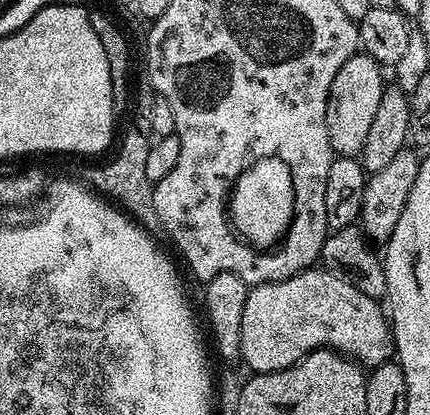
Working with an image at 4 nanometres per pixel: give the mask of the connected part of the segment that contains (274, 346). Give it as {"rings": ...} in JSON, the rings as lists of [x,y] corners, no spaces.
{"rings":[[[309,267],[285,281],[249,288],[246,307],[242,307],[240,357],[253,374],[289,369],[308,353],[327,348],[364,367],[389,360],[394,353],[392,327],[381,302],[323,267]]]}

